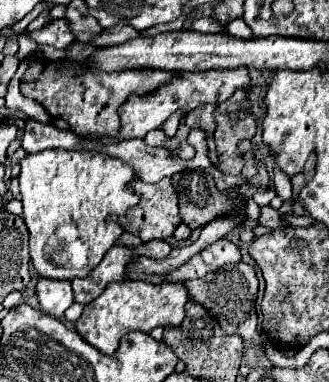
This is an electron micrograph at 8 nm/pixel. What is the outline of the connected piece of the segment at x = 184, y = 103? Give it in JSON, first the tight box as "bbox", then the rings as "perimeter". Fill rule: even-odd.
{"bbox":[114,67,250,141],"perimeter":[[[238,67],[232,71],[204,71],[204,73],[184,73],[182,77],[174,79],[172,83],[160,87],[152,95],[138,97],[132,95],[128,103],[120,107],[120,119],[122,119],[122,131],[120,139],[114,141],[124,141],[132,137],[144,137],[150,129],[160,129],[162,123],[178,109],[182,111],[192,111],[194,107],[200,107],[204,103],[222,103],[234,95],[238,87],[244,87],[250,93],[250,75],[248,67]]]}

